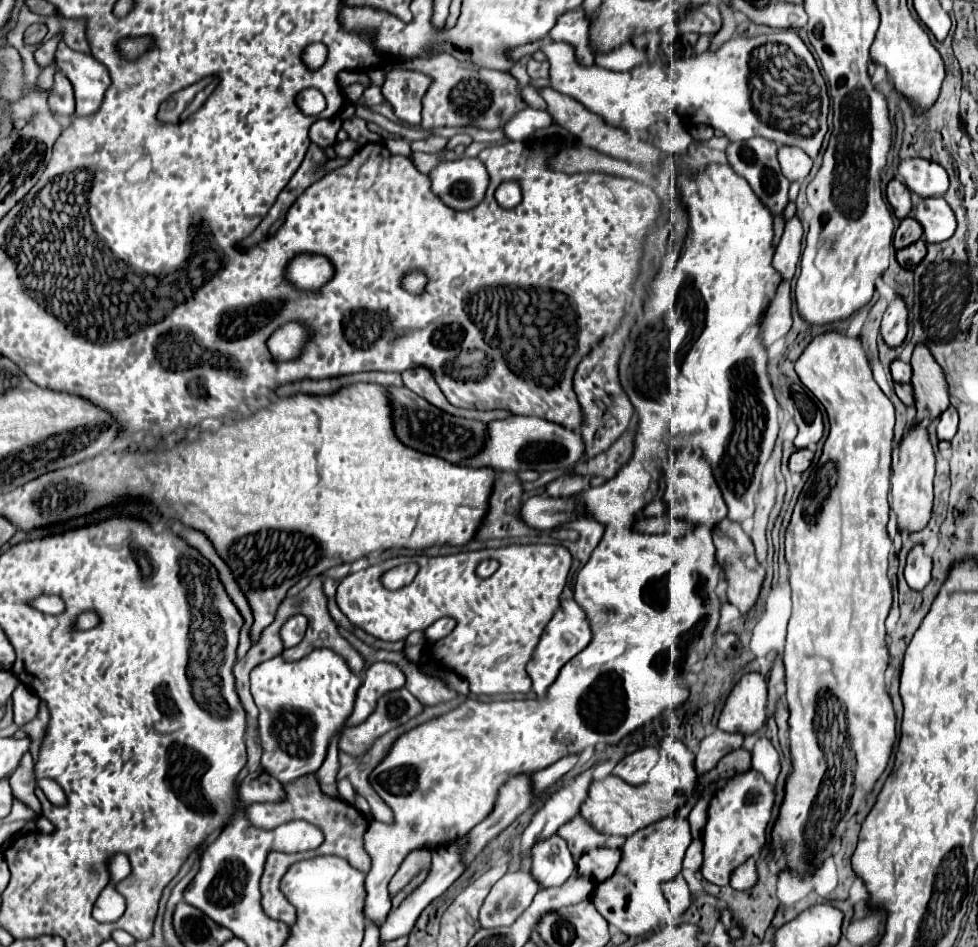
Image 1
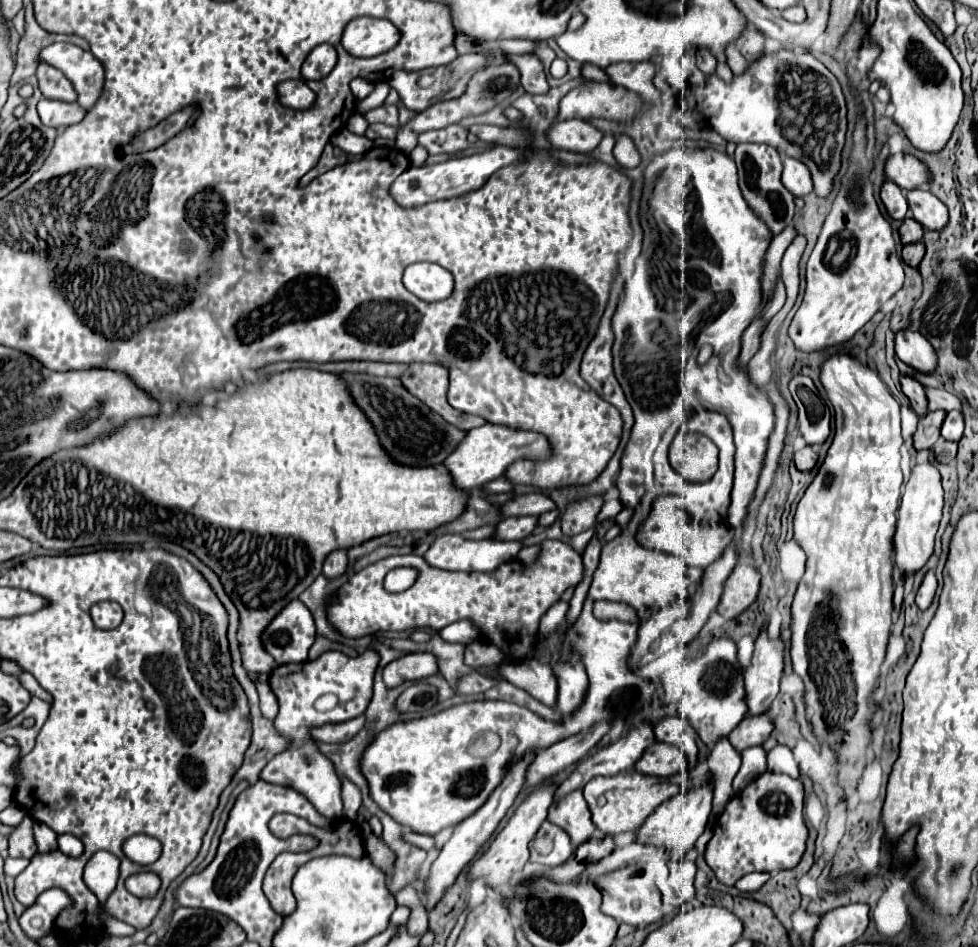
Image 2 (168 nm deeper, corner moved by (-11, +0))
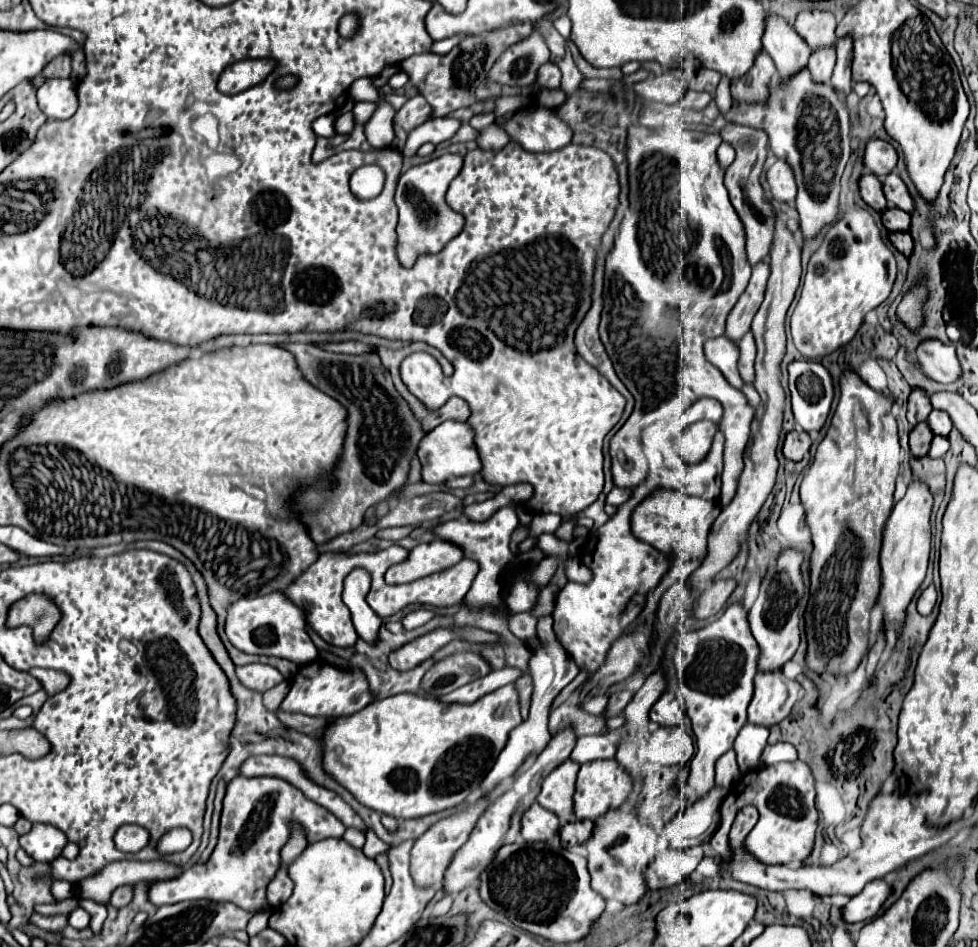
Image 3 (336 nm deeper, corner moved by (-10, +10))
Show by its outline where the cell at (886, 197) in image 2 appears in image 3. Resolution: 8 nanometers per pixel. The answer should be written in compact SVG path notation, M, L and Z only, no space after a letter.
M863 174L859 180L859 188L861 188L861 198L875 210L883 212L887 208L887 200L883 194L883 184L877 180L877 176L873 174Z

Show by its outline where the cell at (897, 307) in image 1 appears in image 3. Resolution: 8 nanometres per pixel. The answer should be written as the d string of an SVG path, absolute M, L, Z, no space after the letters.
M929 338L917 346L915 356L923 372L937 382L951 384L961 376L961 366L955 356L953 344L943 344L939 340Z

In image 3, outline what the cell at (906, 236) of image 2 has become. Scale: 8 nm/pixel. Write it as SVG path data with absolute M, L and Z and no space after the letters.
M889 206L885 212L883 212L883 224L887 230L891 232L905 232L911 228L911 216L907 212L903 212L901 208L895 208L895 206Z

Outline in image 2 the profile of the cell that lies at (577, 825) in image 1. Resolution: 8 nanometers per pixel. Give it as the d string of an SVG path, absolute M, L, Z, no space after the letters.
M580 788L566 794L554 806L550 806L548 820L560 826L562 830L566 830L574 846L586 842L586 838L590 838L596 830L596 826L590 822L590 810L586 806L586 800Z

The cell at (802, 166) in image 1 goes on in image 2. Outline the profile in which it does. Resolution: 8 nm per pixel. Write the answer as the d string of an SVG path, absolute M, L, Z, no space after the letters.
M782 156L782 184L786 186L786 190L790 194L794 194L796 198L804 198L806 194L812 192L812 180L810 180L810 172L806 170L806 166L802 166L802 162L794 160L794 158L786 158Z

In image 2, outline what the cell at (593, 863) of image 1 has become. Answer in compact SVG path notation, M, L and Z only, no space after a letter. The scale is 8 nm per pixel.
M604 836L604 838L590 838L586 842L582 842L576 852L574 852L574 858L578 862L586 862L586 864L594 864L602 858L606 858L608 854L614 852L614 842L610 836Z

